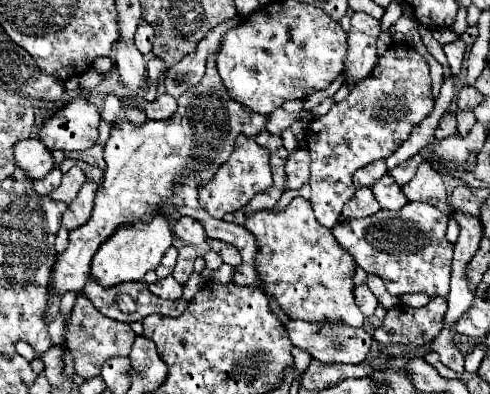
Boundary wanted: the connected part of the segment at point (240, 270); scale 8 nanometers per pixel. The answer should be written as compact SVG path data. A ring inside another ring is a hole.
M217 54L207 58L207 72L203 80L177 100L179 108L169 120L147 120L141 128L135 128L127 120L119 120L111 126L111 136L103 150L103 158L107 162L105 180L97 190L93 214L85 226L69 234L67 250L57 256L49 296L63 296L69 290L81 292L89 280L93 254L119 226L147 222L147 218L153 218L157 212L167 212L169 206L173 206L181 216L197 218L209 238L233 244L241 252L243 262L235 268L235 284L261 288L253 268L253 258L257 254L255 236L243 226L211 218L211 214L199 206L199 186L203 186L207 178L213 178L215 170L219 170L219 166L223 166L231 156L237 134L257 136L267 122L267 116L255 114L227 96L223 80L215 68L215 58Z

